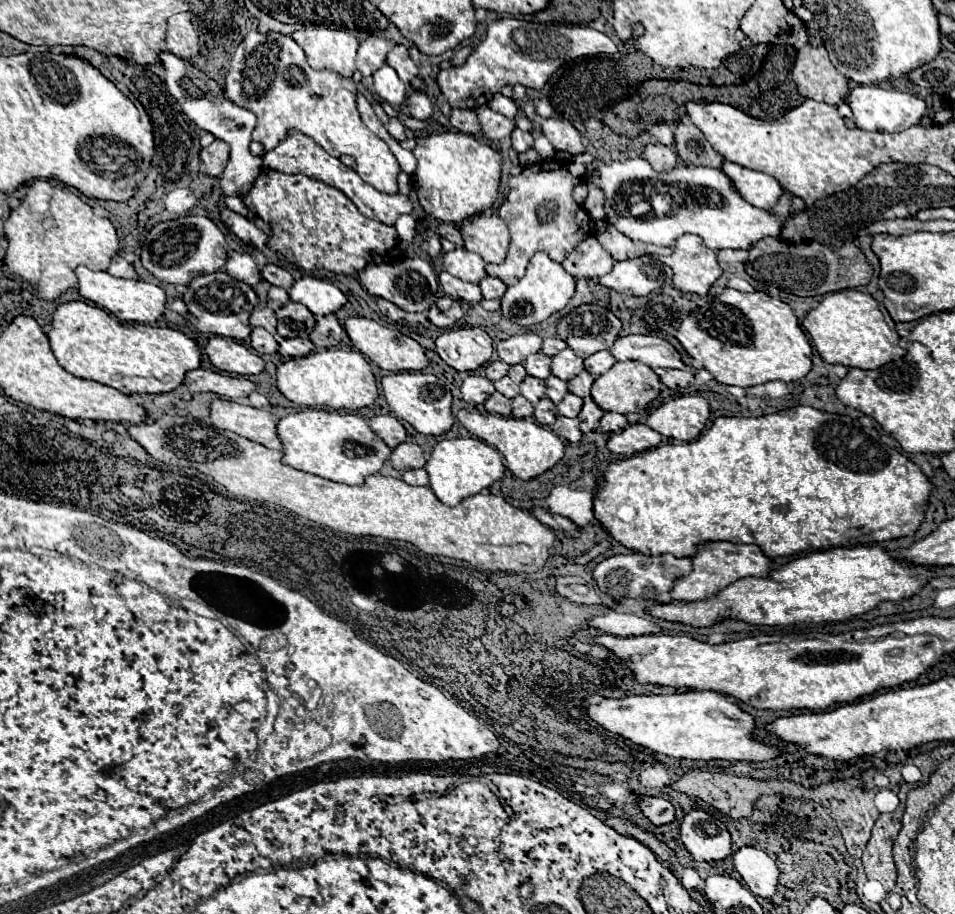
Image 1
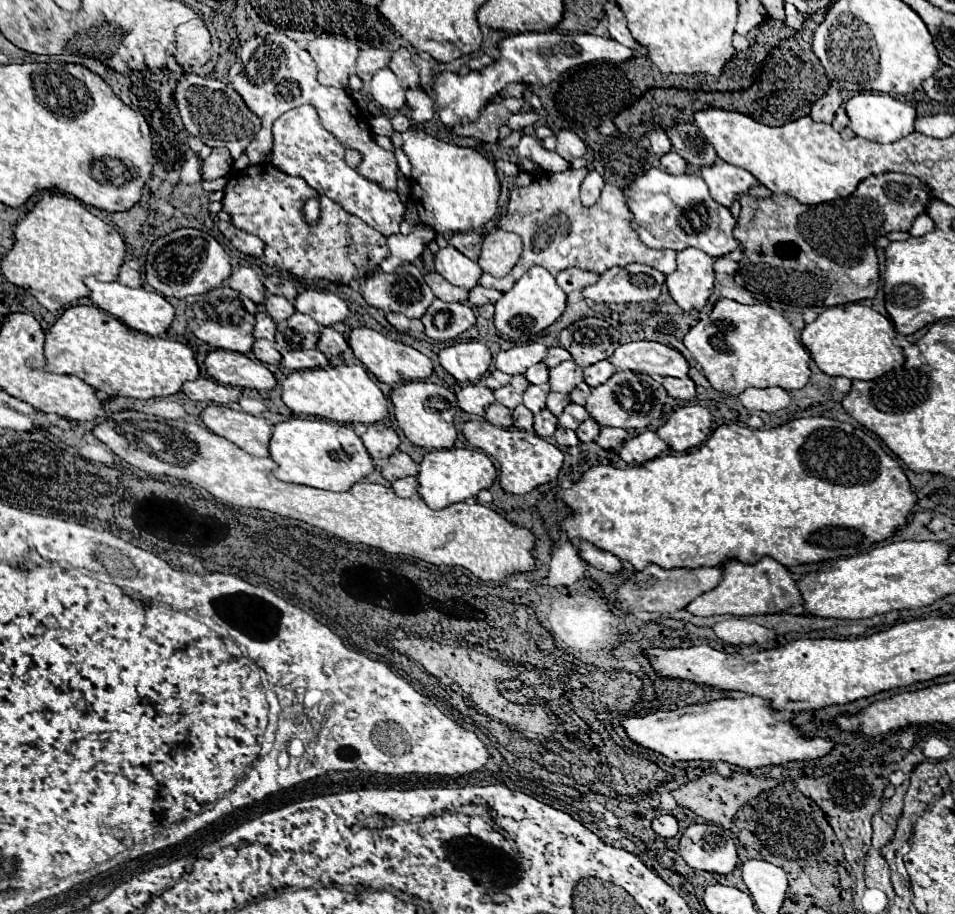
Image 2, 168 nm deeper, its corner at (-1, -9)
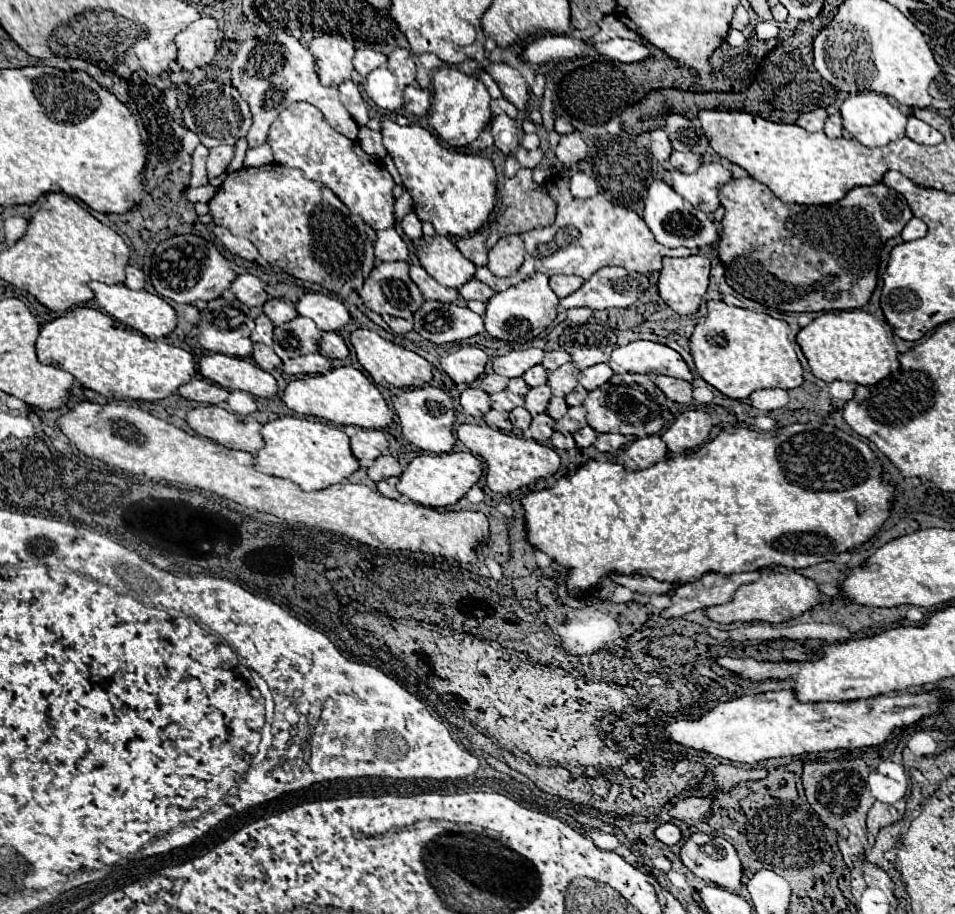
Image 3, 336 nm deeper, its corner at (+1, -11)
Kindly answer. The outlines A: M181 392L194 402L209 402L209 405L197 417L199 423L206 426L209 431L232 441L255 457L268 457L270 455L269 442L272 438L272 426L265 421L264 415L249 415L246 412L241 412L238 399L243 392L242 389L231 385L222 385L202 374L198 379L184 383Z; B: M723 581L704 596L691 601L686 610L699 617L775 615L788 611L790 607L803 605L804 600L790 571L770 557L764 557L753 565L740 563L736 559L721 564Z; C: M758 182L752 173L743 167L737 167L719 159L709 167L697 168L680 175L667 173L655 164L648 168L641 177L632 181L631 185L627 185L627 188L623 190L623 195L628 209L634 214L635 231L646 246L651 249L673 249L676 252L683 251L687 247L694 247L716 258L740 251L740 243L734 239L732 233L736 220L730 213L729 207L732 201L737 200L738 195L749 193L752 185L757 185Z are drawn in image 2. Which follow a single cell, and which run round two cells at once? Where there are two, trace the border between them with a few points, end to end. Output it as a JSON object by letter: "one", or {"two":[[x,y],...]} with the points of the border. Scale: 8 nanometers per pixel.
{"A":{"two":[[209,404],[216,403],[239,409]]},"B":"one","C":{"two":[[695,170],[696,174],[707,186],[711,198],[717,203],[728,207]]}}

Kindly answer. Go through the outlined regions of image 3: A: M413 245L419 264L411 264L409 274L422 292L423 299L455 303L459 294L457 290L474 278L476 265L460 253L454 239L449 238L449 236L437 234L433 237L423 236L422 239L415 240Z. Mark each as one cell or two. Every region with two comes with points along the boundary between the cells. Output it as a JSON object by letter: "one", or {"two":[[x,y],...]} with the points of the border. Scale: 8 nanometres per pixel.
{"A":{"two":[[420,263],[441,284],[457,289]]}}

